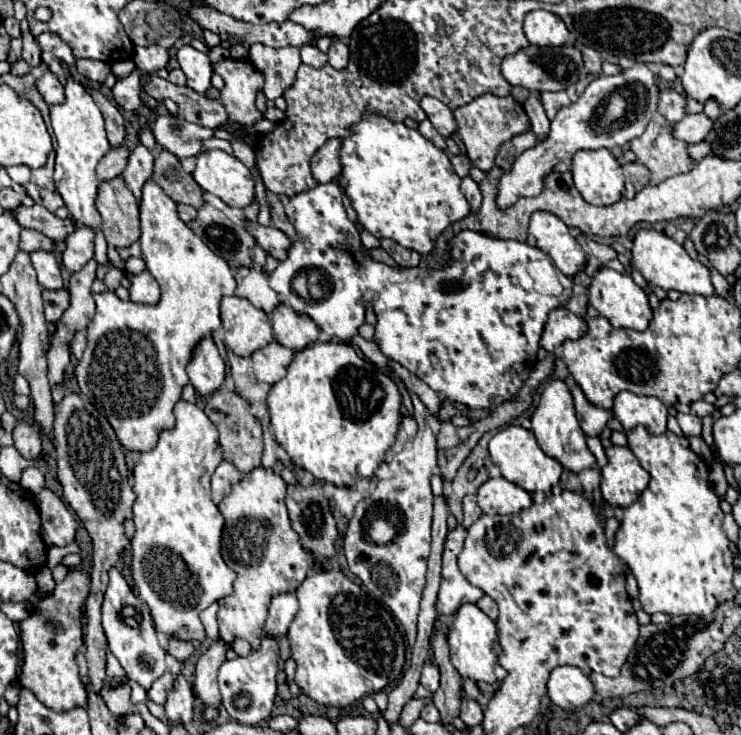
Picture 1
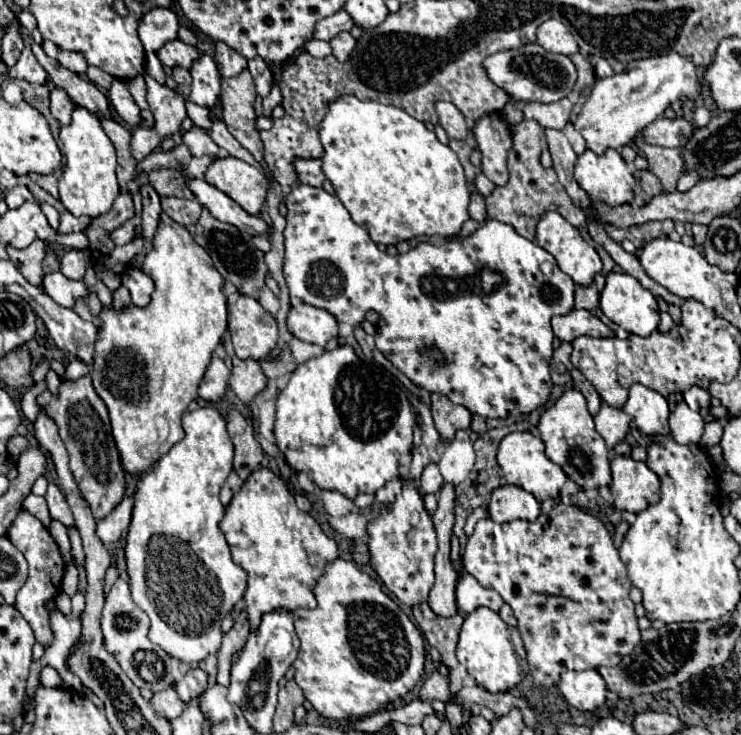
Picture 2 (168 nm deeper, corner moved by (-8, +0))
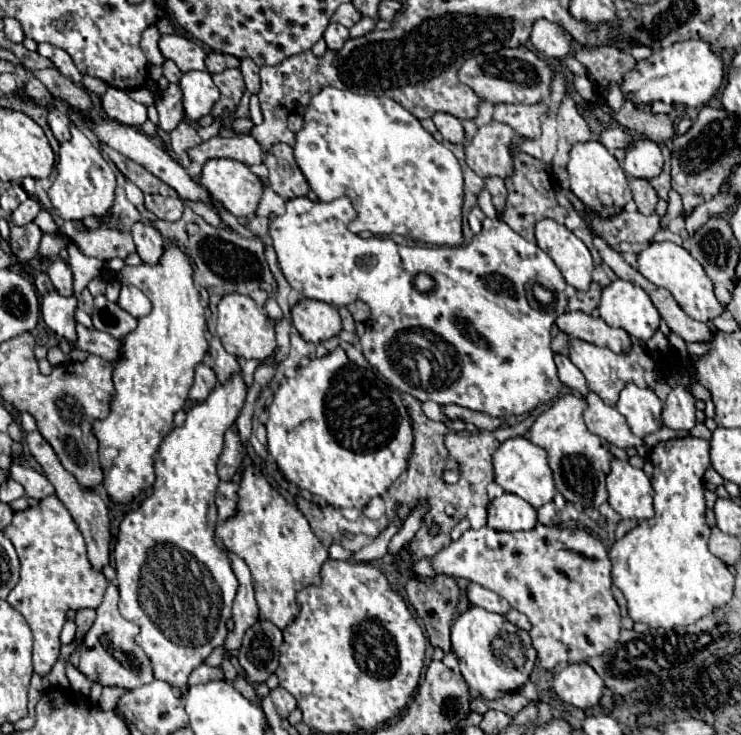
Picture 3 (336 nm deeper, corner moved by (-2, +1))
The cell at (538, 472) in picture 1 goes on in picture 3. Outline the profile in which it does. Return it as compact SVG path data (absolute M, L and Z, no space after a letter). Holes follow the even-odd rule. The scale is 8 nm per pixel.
M517 436L505 440L493 454L493 468L495 468L495 482L509 494L517 494L523 500L527 500L533 508L539 508L553 500L555 496L555 484L551 468L547 466L547 452L535 444L531 444L527 438Z

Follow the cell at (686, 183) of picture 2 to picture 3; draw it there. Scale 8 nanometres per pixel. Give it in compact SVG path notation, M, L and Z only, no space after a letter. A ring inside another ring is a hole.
M671 190L671 194L669 194L669 208L667 208L665 216L661 216L661 226L663 226L663 228L667 228L667 224L669 224L673 218L681 216L681 214L683 214L681 198L679 198L679 194L677 194L675 190Z

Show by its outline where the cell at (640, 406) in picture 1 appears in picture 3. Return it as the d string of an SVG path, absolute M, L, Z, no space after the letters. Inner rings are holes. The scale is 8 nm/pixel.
M625 384L617 402L617 410L627 418L631 432L639 438L661 428L663 402L655 396L651 388Z

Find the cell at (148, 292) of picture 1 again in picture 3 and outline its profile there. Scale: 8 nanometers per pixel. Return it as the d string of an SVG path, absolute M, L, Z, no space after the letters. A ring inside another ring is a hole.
M123 284L121 286L121 292L119 292L119 300L117 304L129 312L131 316L135 318L141 318L141 316L147 316L151 312L151 302L149 298L135 286L129 286L129 284Z

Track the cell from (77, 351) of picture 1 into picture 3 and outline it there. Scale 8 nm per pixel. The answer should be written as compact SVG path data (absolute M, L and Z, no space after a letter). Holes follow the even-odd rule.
M77 324L77 344L75 348L87 350L89 354L97 354L107 362L117 362L121 358L121 340L113 338L107 332L87 330Z

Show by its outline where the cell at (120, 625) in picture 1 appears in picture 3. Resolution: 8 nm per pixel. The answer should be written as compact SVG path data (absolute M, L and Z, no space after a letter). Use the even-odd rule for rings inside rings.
M111 584L105 592L101 606L97 608L97 618L95 618L91 630L83 638L83 650L79 652L77 670L89 682L97 682L101 686L119 686L119 688L133 690L133 688L153 682L153 668L151 668L145 652L141 652L141 648L137 648L137 644L135 644L135 636L139 632L137 624L125 620L119 612L117 604L119 604L119 592L117 592L117 586Z

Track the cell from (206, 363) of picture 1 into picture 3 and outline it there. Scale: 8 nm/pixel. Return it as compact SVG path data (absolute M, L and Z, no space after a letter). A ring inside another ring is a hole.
M199 364L195 368L195 384L189 392L189 400L191 402L203 402L207 400L209 392L217 386L217 376L213 372L211 366L205 366L205 364Z

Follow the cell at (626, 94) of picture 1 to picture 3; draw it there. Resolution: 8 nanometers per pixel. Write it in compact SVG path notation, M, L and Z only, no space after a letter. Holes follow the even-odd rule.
M685 40L657 50L645 62L637 62L637 68L625 76L621 90L623 94L629 94L635 104L641 106L661 100L665 104L685 104L689 108L697 108L705 106L717 94L723 82L723 68L725 62L721 52L715 52L709 42Z

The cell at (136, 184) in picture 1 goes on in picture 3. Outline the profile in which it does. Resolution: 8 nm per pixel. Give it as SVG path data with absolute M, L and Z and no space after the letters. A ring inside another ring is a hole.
M137 222L131 228L131 236L133 236L133 242L137 246L137 254L141 256L141 260L145 264L157 264L161 260L165 240L151 224Z

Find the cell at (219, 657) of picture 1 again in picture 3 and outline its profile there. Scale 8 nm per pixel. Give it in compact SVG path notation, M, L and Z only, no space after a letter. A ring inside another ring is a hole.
M227 550L227 556L229 556L231 568L233 568L233 572L239 580L239 590L237 590L237 596L235 596L235 602L233 602L235 628L233 628L233 632L229 632L229 636L225 640L225 648L235 650L235 648L241 646L241 638L243 638L245 630L259 620L259 612L257 612L253 584L251 584L251 572L249 572L247 564L229 550Z

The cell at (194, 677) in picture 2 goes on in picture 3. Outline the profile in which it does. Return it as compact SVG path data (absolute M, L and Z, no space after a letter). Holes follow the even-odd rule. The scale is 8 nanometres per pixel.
M201 664L199 668L195 668L189 676L189 686L193 684L201 684L201 682L209 682L209 680L223 680L223 670L221 668L213 668L207 664Z

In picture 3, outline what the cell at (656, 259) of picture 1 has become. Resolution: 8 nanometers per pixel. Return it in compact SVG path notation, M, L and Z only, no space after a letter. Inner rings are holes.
M653 242L637 256L639 272L655 286L667 288L687 316L699 322L711 322L723 312L723 306L713 296L713 282L707 278L703 266L683 248L673 242Z

